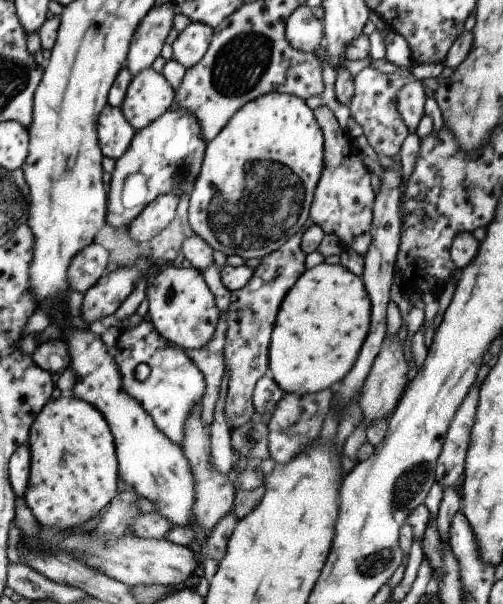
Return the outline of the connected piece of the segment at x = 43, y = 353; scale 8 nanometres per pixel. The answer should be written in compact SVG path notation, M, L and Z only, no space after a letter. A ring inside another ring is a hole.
M60 339L47 340L38 344L31 358L38 367L51 373L54 378L69 367L71 360L67 343Z

